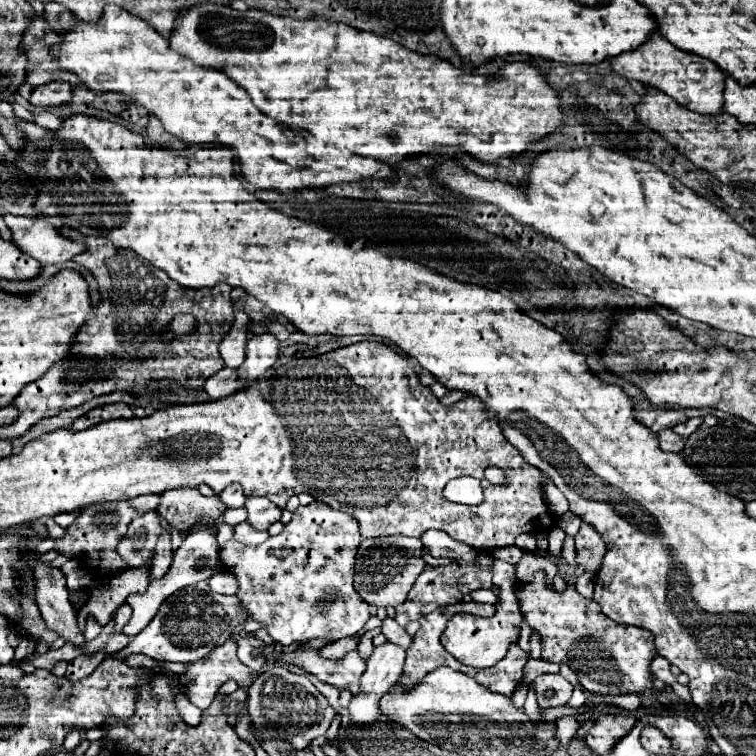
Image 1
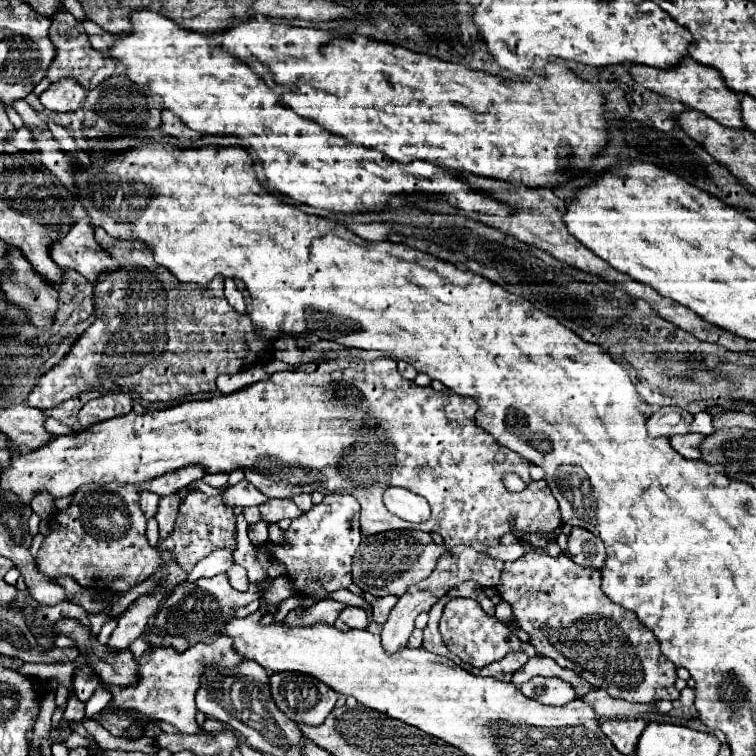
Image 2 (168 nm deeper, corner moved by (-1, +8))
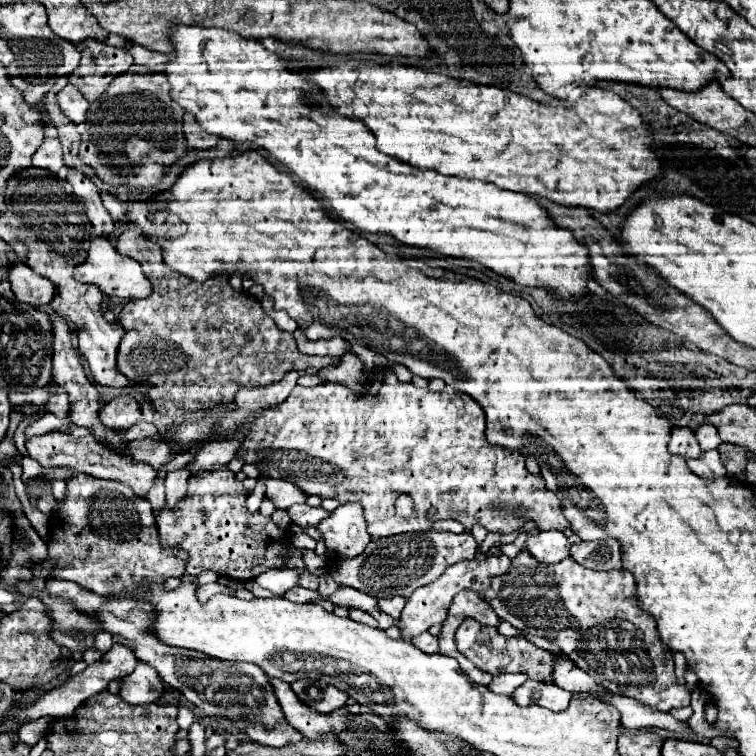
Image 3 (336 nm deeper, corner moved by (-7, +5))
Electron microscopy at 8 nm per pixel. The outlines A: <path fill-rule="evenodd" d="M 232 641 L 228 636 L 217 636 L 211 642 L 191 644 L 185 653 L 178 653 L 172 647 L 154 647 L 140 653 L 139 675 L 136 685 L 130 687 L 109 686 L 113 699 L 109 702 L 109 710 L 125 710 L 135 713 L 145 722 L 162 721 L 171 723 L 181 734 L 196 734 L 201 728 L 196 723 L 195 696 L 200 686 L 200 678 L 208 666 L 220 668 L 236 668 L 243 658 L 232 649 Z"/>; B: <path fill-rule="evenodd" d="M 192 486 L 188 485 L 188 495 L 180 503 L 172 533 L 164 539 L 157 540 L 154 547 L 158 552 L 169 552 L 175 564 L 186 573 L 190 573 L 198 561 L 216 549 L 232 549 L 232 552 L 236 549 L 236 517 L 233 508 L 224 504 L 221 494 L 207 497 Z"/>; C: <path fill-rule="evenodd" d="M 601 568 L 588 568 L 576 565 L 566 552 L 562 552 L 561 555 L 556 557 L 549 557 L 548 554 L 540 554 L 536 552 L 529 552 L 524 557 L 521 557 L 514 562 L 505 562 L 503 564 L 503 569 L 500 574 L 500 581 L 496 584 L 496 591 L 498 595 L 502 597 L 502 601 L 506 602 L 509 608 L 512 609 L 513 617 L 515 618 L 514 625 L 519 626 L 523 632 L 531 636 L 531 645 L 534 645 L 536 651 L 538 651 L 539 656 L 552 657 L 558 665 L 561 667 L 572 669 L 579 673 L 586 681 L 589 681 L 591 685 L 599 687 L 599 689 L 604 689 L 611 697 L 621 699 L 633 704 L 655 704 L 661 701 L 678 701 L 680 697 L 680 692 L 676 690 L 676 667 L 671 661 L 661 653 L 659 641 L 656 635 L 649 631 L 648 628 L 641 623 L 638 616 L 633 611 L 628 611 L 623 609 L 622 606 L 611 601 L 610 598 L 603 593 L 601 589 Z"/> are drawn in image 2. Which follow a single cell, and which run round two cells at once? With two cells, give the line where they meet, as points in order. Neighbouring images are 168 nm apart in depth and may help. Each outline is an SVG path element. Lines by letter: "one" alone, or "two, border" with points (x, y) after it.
A: one
B: one
C: one

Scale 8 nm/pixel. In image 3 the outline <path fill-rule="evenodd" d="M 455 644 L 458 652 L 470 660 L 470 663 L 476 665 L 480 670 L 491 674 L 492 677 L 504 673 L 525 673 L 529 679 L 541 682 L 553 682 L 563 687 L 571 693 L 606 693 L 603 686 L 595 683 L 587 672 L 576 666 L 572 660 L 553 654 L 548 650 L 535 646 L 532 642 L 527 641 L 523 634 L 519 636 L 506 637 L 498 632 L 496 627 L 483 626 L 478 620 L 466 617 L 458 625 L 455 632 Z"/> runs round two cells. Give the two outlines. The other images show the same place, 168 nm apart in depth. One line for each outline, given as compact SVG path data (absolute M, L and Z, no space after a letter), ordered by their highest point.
M466 617L455 632L455 644L458 652L470 660L470 663L491 674L492 677L504 673L525 673L531 680L553 682L553 661L555 661L553 653L527 641L523 634L506 637L498 632L496 627L483 626L478 620Z
M555 653L553 657L555 657L555 661L553 661L553 683L571 693L587 693L590 695L606 693L603 686L595 683L595 680L587 672L583 672L582 668L576 666L572 660Z

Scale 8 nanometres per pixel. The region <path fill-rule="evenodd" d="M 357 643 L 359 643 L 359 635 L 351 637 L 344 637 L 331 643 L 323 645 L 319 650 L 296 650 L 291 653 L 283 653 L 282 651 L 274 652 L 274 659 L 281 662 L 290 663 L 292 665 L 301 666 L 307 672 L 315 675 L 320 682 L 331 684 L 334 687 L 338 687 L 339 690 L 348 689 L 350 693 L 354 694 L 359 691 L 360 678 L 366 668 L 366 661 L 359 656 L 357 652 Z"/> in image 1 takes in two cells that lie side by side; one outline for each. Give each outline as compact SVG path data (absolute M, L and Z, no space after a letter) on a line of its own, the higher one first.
M354 635L349 638L344 637L323 645L323 647L318 650L318 654L320 657L329 660L339 661L343 659L345 655L348 655L348 653L357 651L357 643L359 643L359 635Z
M296 650L291 653L274 652L274 659L292 665L301 666L315 675L320 682L331 684L339 690L348 689L354 694L359 691L360 678L366 668L366 661L357 651L345 655L339 661L320 657L318 650Z

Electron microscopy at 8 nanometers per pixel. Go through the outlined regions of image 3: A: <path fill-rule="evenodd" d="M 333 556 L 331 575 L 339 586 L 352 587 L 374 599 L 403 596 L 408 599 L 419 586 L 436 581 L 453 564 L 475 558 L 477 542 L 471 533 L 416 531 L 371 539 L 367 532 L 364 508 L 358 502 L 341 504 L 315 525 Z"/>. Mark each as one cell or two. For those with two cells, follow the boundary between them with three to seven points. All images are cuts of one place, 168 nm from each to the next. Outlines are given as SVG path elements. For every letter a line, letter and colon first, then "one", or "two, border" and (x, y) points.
A: two, border (371, 539), (358, 555), (333, 562)

